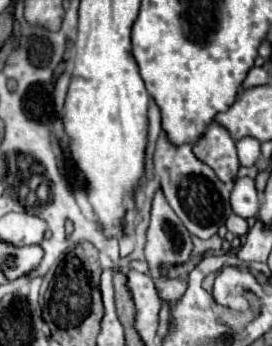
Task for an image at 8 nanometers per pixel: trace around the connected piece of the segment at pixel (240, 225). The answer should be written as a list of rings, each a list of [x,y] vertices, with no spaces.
[[[230,214],[230,216],[228,216],[228,220],[226,220],[226,228],[228,228],[232,234],[242,236],[242,234],[246,234],[246,232],[248,232],[248,222],[246,222],[244,218],[236,216],[236,214]]]

